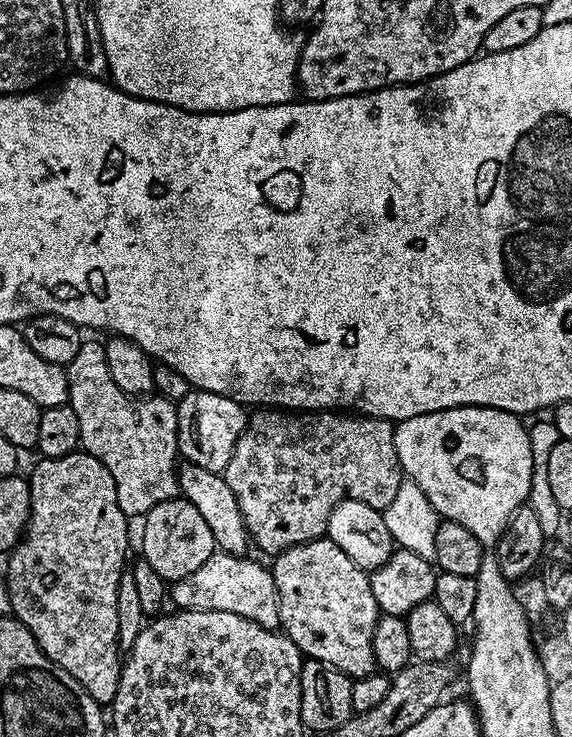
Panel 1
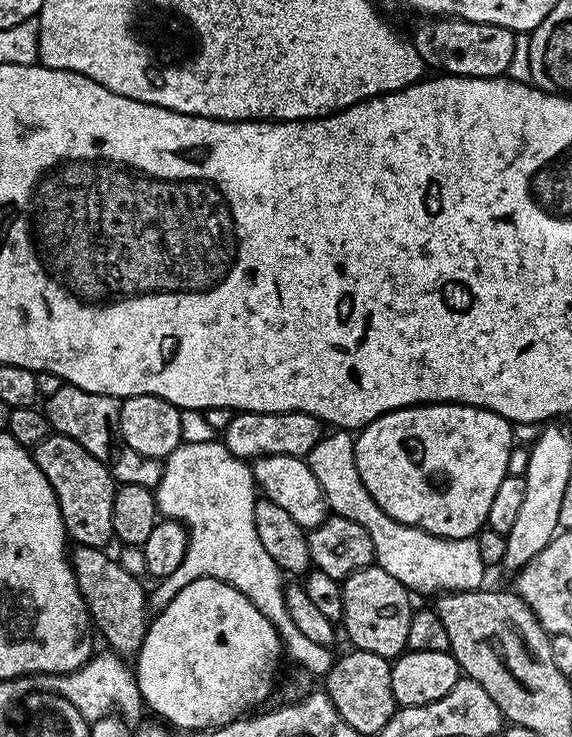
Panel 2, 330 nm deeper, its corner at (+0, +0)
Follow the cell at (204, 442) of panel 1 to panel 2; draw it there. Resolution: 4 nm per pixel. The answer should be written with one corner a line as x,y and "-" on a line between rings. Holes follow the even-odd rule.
236,412
230,426
222,434
222,443
230,450
232,456
239,460
255,462
262,456
298,456
307,457
309,452
318,446
318,442
325,435
325,425
318,418
301,412

